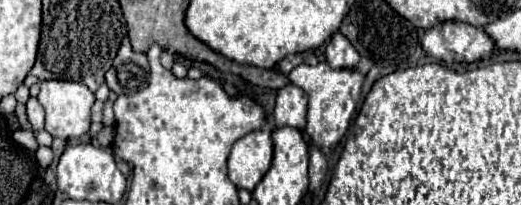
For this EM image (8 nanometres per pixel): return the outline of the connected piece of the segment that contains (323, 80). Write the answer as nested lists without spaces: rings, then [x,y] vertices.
[[[318,63],[318,65],[298,65],[292,73],[288,73],[290,81],[304,89],[310,97],[308,101],[308,125],[304,133],[308,135],[308,141],[316,145],[326,157],[334,151],[334,147],[340,143],[344,133],[348,131],[350,119],[356,111],[358,99],[360,99],[360,87],[364,77],[358,71],[352,69],[332,69],[328,63]]]

